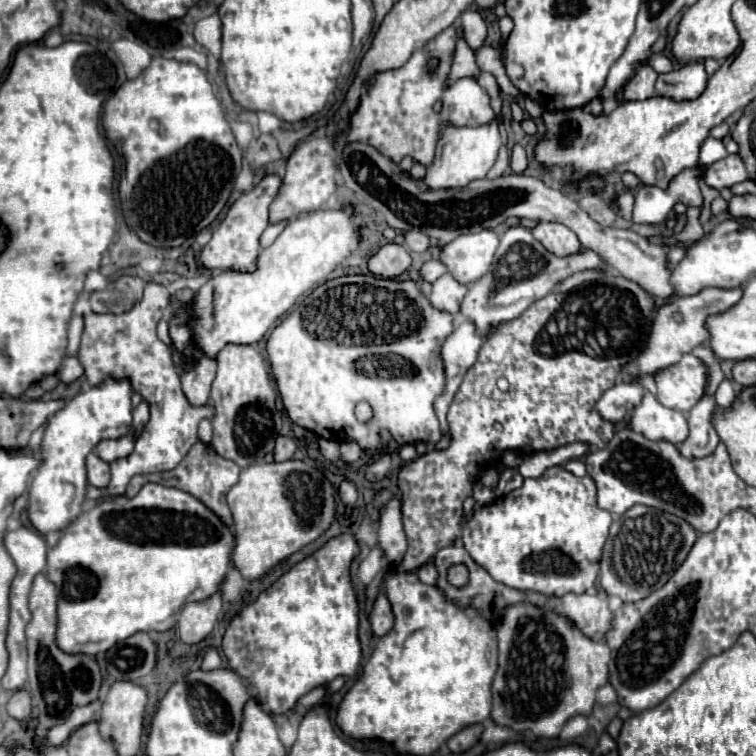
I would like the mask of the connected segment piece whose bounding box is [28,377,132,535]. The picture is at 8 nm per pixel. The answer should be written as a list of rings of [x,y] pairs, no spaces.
[[[106,377],[100,385],[80,391],[74,399],[66,403],[66,407],[62,407],[58,413],[54,413],[48,419],[48,427],[40,445],[42,465],[36,469],[36,475],[28,491],[30,493],[28,517],[34,529],[38,529],[42,535],[54,529],[64,529],[70,521],[74,521],[82,513],[82,501],[88,487],[86,465],[84,465],[86,455],[104,439],[120,439],[128,435],[130,425],[132,425],[132,383],[130,379],[114,379],[114,377]]]

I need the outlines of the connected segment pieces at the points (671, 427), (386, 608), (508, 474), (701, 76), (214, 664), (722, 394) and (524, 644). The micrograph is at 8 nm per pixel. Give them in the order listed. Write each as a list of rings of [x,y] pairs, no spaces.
[[[644,393],[640,405],[632,411],[630,427],[652,441],[682,443],[688,437],[688,423],[680,411],[662,407],[652,393]]]
[[[380,591],[376,601],[374,601],[374,607],[370,611],[370,625],[372,625],[372,631],[374,631],[376,637],[386,635],[392,629],[392,625],[394,625],[390,601],[388,601],[384,591]]]
[[[504,469],[502,473],[500,473],[500,481],[498,481],[498,485],[496,485],[496,495],[498,497],[504,497],[504,495],[508,495],[510,491],[514,491],[514,489],[518,489],[520,485],[522,485],[522,475],[518,473],[518,469]]]
[[[688,63],[678,71],[658,75],[656,93],[672,101],[690,101],[702,95],[702,91],[706,89],[706,81],[708,75],[704,71],[704,63]]]
[[[214,649],[206,651],[204,657],[202,657],[202,663],[200,663],[200,669],[202,671],[212,671],[212,669],[218,669],[220,667],[220,657]]]
[[[724,379],[716,391],[716,403],[722,407],[722,409],[730,409],[730,405],[734,403],[734,391],[736,391],[736,385],[730,381],[730,379]]]
[[[518,603],[518,605],[508,607],[506,613],[504,613],[504,617],[502,617],[500,623],[498,623],[498,649],[500,649],[500,659],[498,659],[496,677],[494,677],[494,681],[492,681],[492,713],[490,713],[490,717],[492,717],[492,721],[494,721],[496,725],[508,727],[508,729],[512,729],[514,733],[526,733],[526,731],[530,731],[534,737],[556,739],[568,719],[576,717],[578,713],[580,713],[580,715],[590,715],[590,713],[592,713],[592,707],[594,707],[594,703],[596,703],[596,691],[598,691],[600,687],[604,687],[606,681],[608,681],[608,659],[610,659],[610,649],[608,649],[608,645],[602,643],[602,641],[592,641],[592,639],[588,639],[586,635],[580,633],[580,629],[578,629],[572,621],[568,621],[566,617],[556,615],[550,607],[534,607],[532,603]]]

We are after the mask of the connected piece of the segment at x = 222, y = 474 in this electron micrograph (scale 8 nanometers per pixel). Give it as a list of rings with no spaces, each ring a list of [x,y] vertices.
[[[202,441],[194,443],[190,453],[182,459],[182,463],[172,469],[172,471],[164,471],[164,473],[150,473],[150,475],[134,475],[128,483],[128,489],[126,489],[126,497],[134,497],[142,485],[146,483],[160,483],[160,485],[166,485],[166,487],[174,487],[174,489],[182,489],[194,497],[198,497],[198,501],[202,501],[214,515],[222,517],[222,523],[224,525],[232,525],[232,515],[230,515],[230,509],[226,505],[226,493],[230,491],[232,485],[238,483],[238,475],[240,475],[240,467],[234,465],[232,461],[220,457],[218,453],[214,453],[214,449]]]

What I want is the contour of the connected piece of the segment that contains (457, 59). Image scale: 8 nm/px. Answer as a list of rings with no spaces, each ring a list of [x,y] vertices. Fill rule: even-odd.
[[[456,23],[458,29],[458,41],[456,41],[456,55],[454,55],[454,63],[448,75],[448,83],[454,83],[460,77],[470,77],[472,73],[476,73],[476,77],[480,75],[480,69],[476,65],[474,59],[474,51],[468,47],[468,43],[464,41],[464,33],[462,33],[462,25]]]

